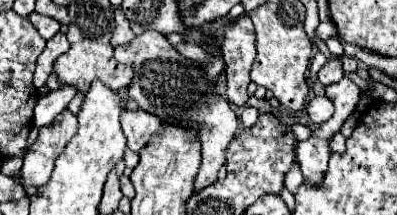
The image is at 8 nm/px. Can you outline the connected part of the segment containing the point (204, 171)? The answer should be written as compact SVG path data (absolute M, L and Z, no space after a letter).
M147 31L143 35L137 35L129 45L117 47L115 59L133 67L135 77L131 81L129 95L133 101L137 101L141 109L157 115L163 123L199 129L203 159L195 177L195 191L201 191L217 181L219 167L225 165L227 147L239 129L239 119L233 113L231 105L223 97L215 95L211 89L205 93L207 81L203 73L193 65L191 59L179 55L171 47L171 43L157 31Z

